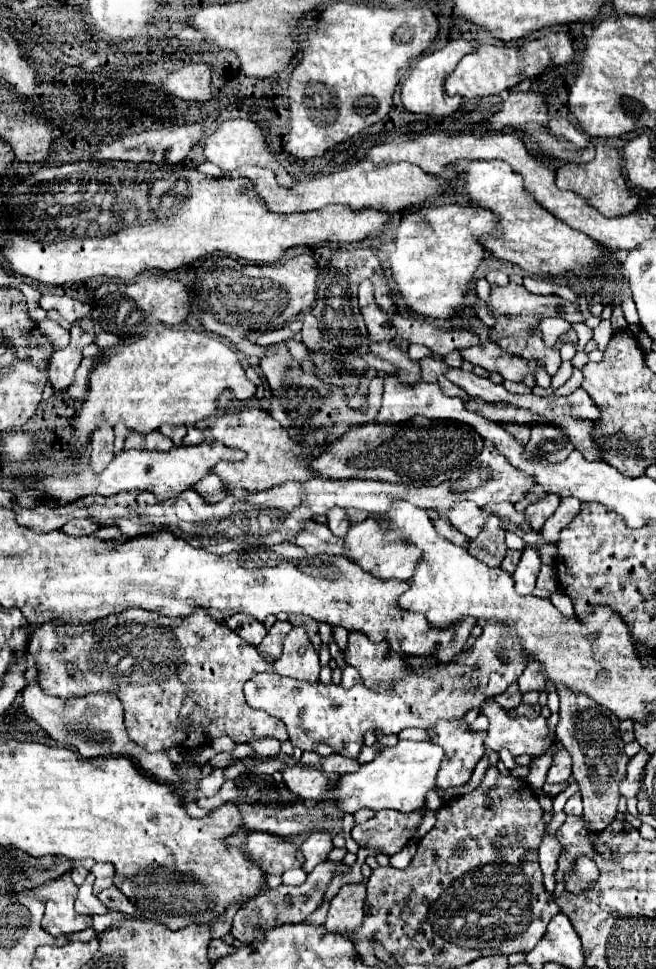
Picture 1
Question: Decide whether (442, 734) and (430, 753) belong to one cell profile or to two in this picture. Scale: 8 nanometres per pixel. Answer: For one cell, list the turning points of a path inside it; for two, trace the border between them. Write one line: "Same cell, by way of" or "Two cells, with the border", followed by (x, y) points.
Two cells, with the border (429, 740), (440, 745), (446, 754), (445, 762), (441, 764), (436, 781), (440, 792)

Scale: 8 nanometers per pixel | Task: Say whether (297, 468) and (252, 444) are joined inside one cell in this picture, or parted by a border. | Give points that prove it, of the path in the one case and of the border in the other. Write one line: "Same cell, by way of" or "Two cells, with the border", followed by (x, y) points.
Same cell, by way of (273, 463)

